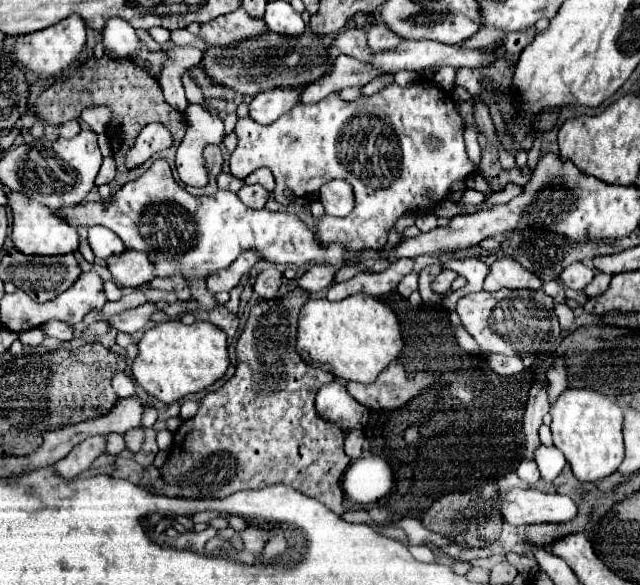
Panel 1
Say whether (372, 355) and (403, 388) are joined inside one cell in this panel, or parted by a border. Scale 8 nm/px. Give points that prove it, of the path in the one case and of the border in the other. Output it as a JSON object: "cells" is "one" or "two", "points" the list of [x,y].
{"cells":"two","points":[[345,383],[354,381],[362,384],[372,384],[384,368],[387,368],[393,361],[396,361]]}

